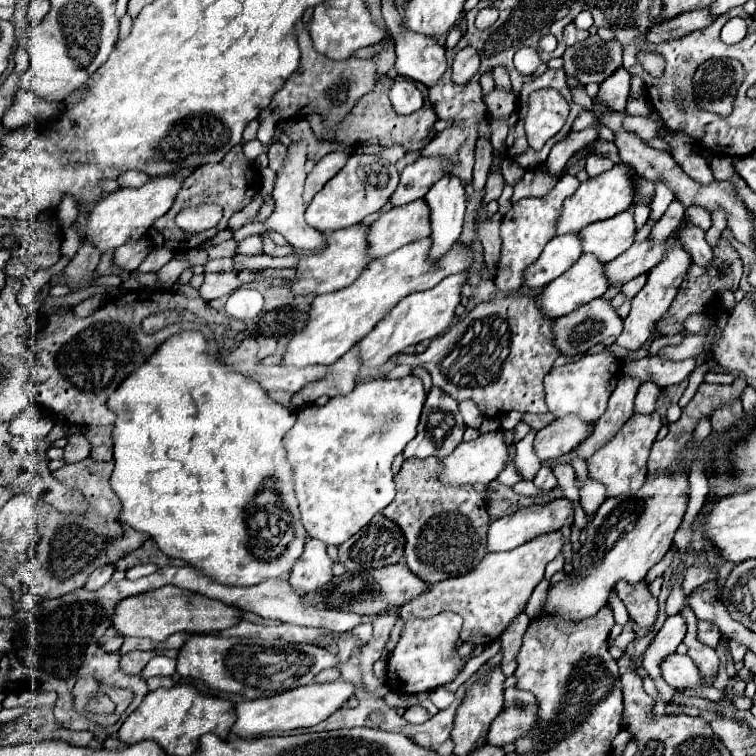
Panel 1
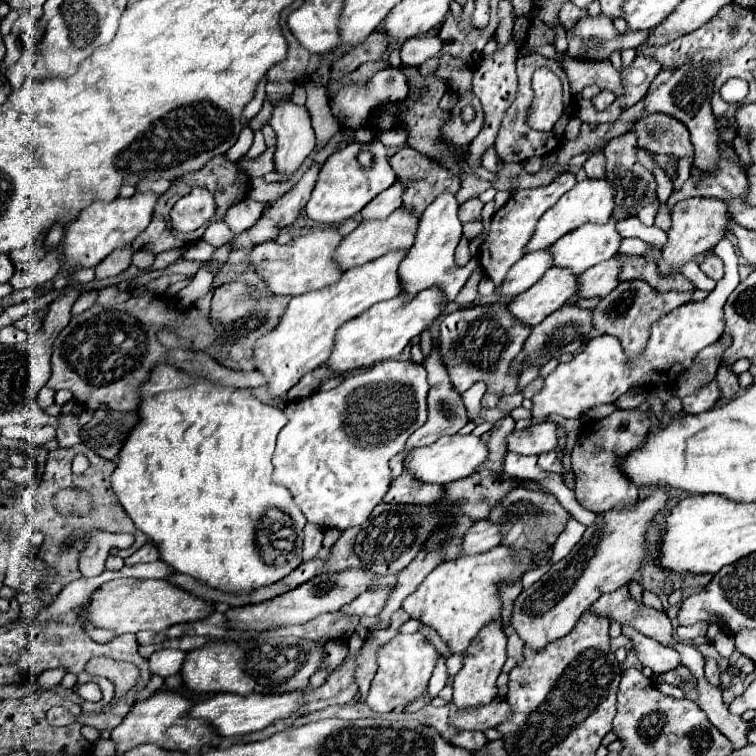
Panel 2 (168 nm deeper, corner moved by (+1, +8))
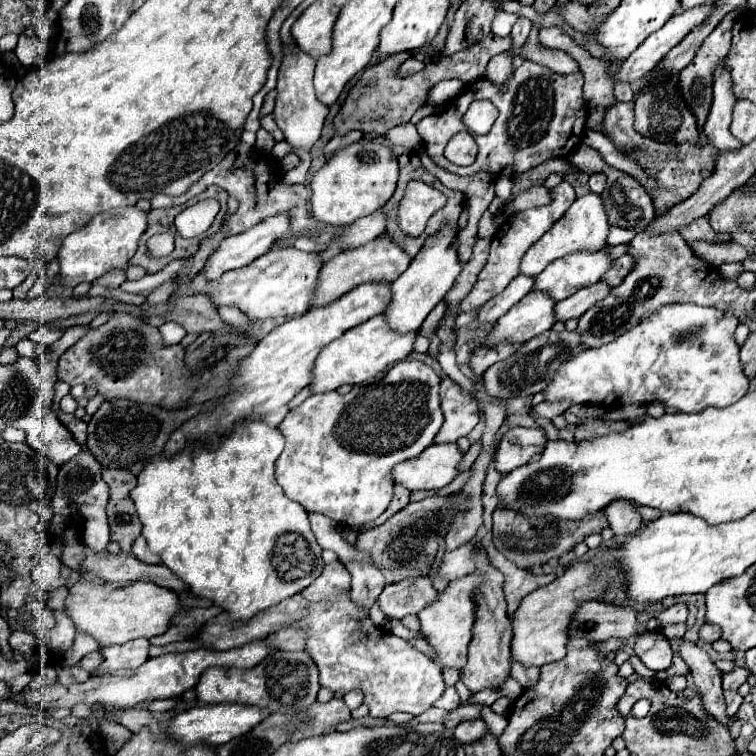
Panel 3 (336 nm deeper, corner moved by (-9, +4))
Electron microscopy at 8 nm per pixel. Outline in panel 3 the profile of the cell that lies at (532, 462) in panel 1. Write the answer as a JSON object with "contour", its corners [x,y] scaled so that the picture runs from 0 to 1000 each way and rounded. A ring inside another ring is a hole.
{"contour":[[[882,402],[877,407],[872,407],[866,415],[861,415],[858,421],[848,423],[843,431],[837,431],[837,437],[827,439],[824,444],[819,444],[816,450],[795,458],[795,460],[782,460],[782,463],[771,463],[769,468],[753,474],[750,479],[745,479],[739,484],[739,489],[734,492],[731,505],[721,513],[724,519],[724,532],[734,532],[734,529],[755,529],[758,534],[790,534],[790,537],[821,537],[821,534],[858,534],[858,532],[877,532],[880,537],[890,537],[898,545],[925,545],[935,537],[946,537],[946,540],[959,540],[972,534],[978,526],[983,526],[988,521],[991,513],[991,503],[983,492],[980,476],[978,476],[978,455],[972,452],[972,434],[975,434],[978,423],[970,415],[951,415],[948,410],[940,410],[935,405],[925,405],[925,402]]]}

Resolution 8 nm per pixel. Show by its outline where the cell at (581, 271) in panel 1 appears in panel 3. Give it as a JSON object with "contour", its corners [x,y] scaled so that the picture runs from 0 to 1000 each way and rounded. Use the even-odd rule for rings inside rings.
{"contour":[[[702,386],[689,394],[663,423],[657,423],[647,439],[647,455],[660,452],[697,452],[734,429],[734,399],[716,386]]]}

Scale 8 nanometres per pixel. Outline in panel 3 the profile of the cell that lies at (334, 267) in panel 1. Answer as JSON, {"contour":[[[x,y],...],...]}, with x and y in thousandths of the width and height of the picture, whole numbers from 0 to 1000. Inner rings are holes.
{"contour":[[[388,325],[364,328],[321,354],[298,360],[290,370],[276,376],[274,392],[282,397],[287,407],[311,405],[324,418],[340,421],[340,423],[369,421],[369,418],[398,418],[409,410],[422,354],[425,354],[425,347],[417,333],[398,333]]]}

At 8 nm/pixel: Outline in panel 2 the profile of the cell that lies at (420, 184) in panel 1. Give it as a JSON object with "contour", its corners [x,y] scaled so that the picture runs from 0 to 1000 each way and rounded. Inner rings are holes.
{"contour":[[[522,241],[515,251],[507,251],[493,267],[488,267],[488,272],[483,272],[483,278],[478,278],[478,286],[483,291],[512,288],[520,278],[525,278],[530,272],[533,254],[536,254],[536,243],[533,241]]]}

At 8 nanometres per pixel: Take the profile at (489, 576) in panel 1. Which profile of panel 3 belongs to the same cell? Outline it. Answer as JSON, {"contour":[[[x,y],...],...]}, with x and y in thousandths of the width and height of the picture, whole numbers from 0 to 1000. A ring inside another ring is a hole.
{"contour":[[[626,757],[615,765],[607,765],[591,775],[589,783],[578,788],[578,794],[554,810],[557,839],[565,852],[575,860],[575,876],[583,884],[610,886],[618,878],[618,854],[623,849],[623,831],[628,823],[628,796],[623,791],[626,780],[636,772],[636,759]]]}

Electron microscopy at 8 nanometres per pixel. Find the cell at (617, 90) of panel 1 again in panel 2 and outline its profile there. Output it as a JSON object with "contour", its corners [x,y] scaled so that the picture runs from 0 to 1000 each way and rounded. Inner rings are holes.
{"contour":[[[795,119],[782,135],[784,135],[784,140],[787,140],[790,146],[800,146],[811,132],[813,132],[813,124],[808,124],[806,119]]]}

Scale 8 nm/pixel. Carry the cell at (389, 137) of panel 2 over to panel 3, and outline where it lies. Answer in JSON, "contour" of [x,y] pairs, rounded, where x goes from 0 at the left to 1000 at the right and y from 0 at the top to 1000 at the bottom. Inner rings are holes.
{"contour":[[[692,82],[671,119],[660,119],[652,108],[644,108],[642,103],[620,111],[610,124],[599,132],[594,132],[583,151],[573,151],[560,156],[552,164],[554,180],[562,188],[562,198],[567,209],[589,222],[591,228],[599,228],[604,233],[626,233],[634,228],[644,228],[652,238],[657,235],[679,235],[681,230],[697,228],[713,217],[718,217],[726,209],[750,209],[758,196],[769,188],[771,172],[776,159],[776,138],[771,132],[771,98],[734,98],[731,93],[724,93],[705,82]],[[626,132],[649,132],[660,143],[660,156],[655,159],[652,169],[642,180],[628,180],[628,188],[634,193],[634,204],[628,217],[610,222],[594,214],[586,206],[586,198],[591,188],[615,169],[610,164],[612,151],[618,148],[620,138]]]}

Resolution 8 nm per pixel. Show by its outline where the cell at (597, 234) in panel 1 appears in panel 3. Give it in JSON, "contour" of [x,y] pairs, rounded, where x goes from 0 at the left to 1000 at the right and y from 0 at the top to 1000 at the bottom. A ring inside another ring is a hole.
{"contour":[[[800,331],[792,333],[763,333],[753,336],[747,341],[739,341],[737,347],[729,347],[718,362],[708,365],[705,384],[721,386],[734,399],[753,394],[763,384],[782,378],[795,370],[795,365],[808,352],[808,341]]]}

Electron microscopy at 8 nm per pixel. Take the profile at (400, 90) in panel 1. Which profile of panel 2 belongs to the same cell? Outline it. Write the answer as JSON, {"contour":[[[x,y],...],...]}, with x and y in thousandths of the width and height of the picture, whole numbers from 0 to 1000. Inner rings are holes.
{"contour":[[[512,90],[499,95],[485,116],[451,116],[443,132],[438,135],[438,148],[448,156],[454,167],[472,172],[480,167],[496,140],[512,135],[530,135],[538,122],[538,103],[528,95],[528,90]]]}

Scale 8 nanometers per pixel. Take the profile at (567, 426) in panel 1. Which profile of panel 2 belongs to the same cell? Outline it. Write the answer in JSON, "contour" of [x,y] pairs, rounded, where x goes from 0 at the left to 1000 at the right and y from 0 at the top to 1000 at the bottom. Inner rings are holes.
{"contour":[[[716,558],[708,563],[700,563],[694,569],[681,569],[671,577],[671,595],[679,595],[684,601],[718,601],[718,598],[729,598],[737,595],[739,590],[739,574],[737,574],[739,563],[734,558]]]}

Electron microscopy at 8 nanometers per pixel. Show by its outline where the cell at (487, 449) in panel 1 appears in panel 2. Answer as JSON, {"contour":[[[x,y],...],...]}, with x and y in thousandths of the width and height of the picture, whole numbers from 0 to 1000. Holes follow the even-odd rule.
{"contour":[[[602,574],[602,577],[586,577],[581,579],[575,587],[562,590],[562,593],[546,593],[538,598],[538,616],[544,622],[544,627],[557,635],[557,638],[570,638],[570,640],[594,640],[610,632],[618,632],[620,627],[631,624],[634,616],[644,608],[647,603],[647,593],[644,585],[639,585],[634,577],[628,574]]]}

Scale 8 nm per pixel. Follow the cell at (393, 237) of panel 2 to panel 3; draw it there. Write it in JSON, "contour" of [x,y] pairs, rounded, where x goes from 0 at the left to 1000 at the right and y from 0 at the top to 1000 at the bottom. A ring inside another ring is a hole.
{"contour":[[[496,315],[470,331],[454,331],[443,341],[430,347],[427,357],[422,357],[422,384],[417,384],[417,399],[411,405],[433,405],[438,402],[438,397],[451,394],[454,389],[483,373],[520,373],[538,357],[541,347],[544,341],[525,323],[509,315]]]}

